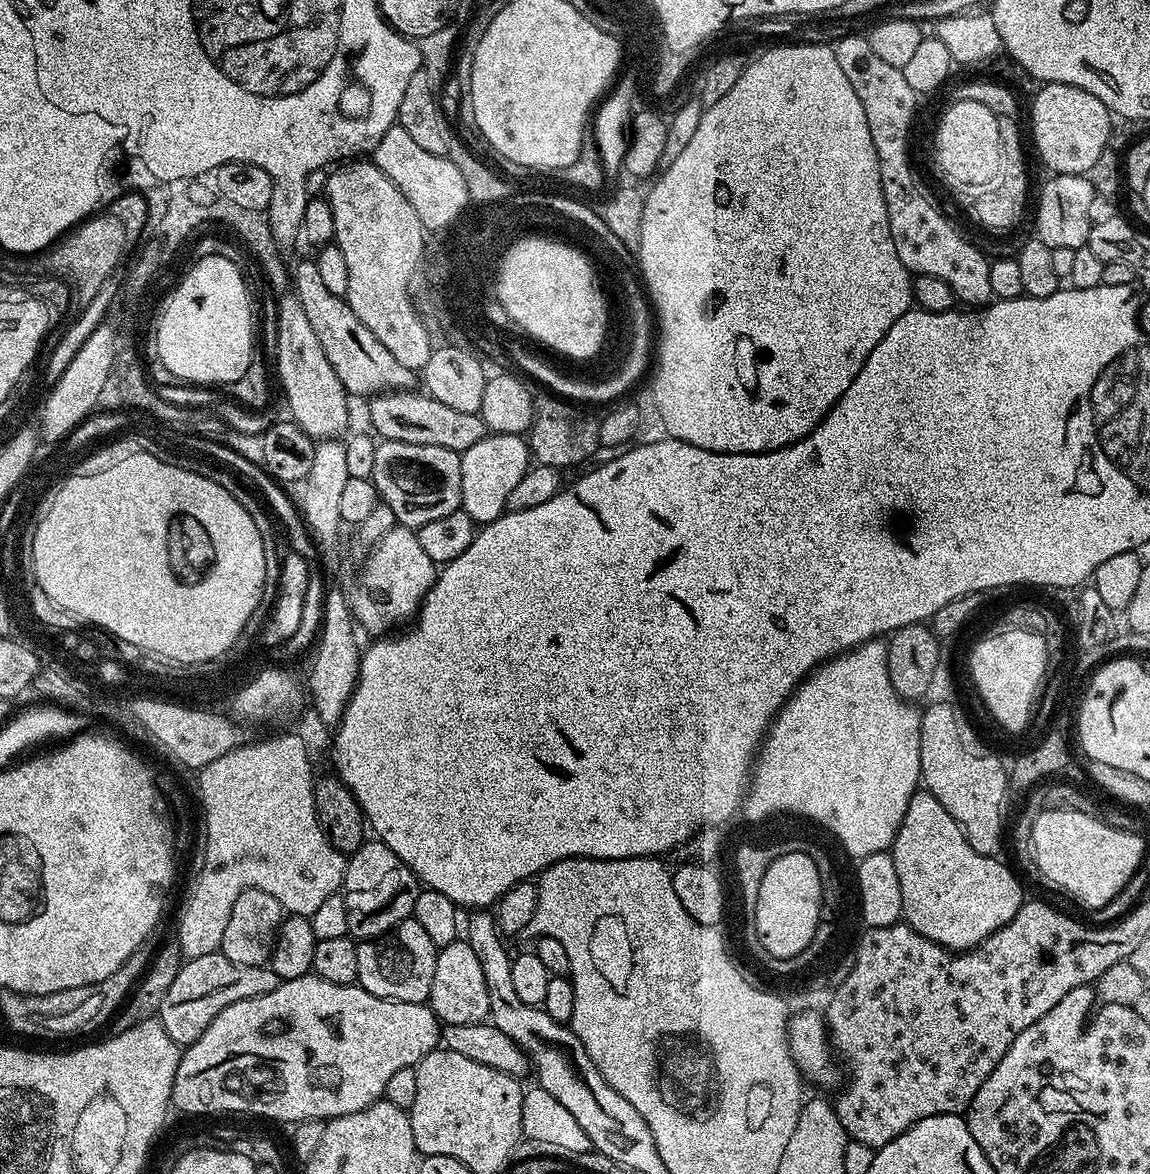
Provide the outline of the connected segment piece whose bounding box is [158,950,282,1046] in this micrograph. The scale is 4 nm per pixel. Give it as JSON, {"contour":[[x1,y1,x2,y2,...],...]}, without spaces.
{"contour":[[219,950,202,954,202,958,185,959,181,963,174,986,166,990,166,998,162,998,158,1019,173,1042,187,1046,200,1037,202,1030,206,1030,206,1026,210,1026,210,1022,214,1022,214,1018,226,1010,226,1006,246,998,270,994,281,983,280,976,274,974,270,966,235,965]]}

